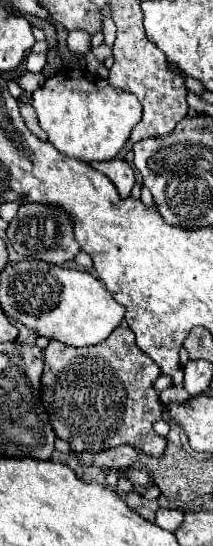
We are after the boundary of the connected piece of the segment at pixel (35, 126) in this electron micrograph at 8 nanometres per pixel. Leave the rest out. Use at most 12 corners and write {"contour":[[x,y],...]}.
{"contour":[[21,104],[27,128],[45,142],[47,136],[37,122],[37,114],[31,104]]}

